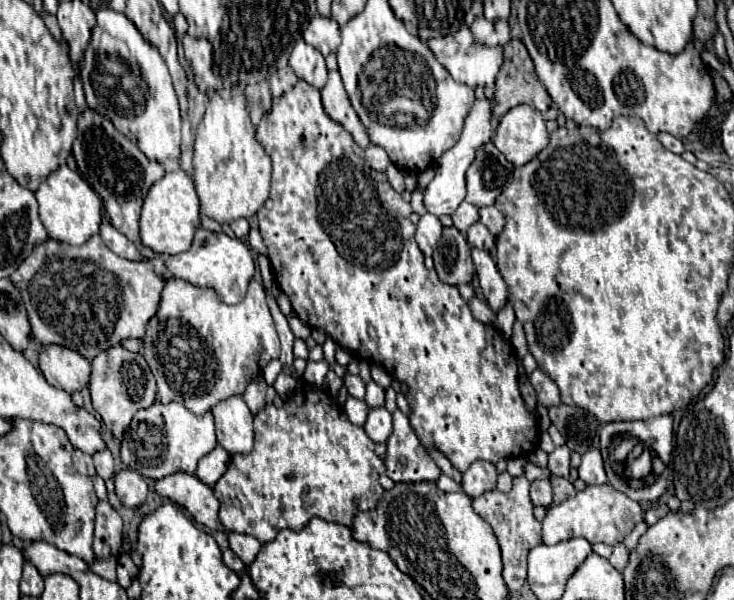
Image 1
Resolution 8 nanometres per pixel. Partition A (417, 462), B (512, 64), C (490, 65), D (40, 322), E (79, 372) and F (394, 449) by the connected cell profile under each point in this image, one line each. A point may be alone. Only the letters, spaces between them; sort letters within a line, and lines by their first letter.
A F
B
C
D
E

